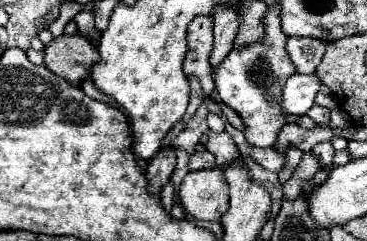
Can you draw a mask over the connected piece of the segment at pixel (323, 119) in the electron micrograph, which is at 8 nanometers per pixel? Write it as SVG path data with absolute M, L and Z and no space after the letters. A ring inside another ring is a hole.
M313 105L311 111L307 113L315 123L319 123L319 127L327 127L331 123L331 117L329 117L329 109L325 107L319 107L319 105Z

